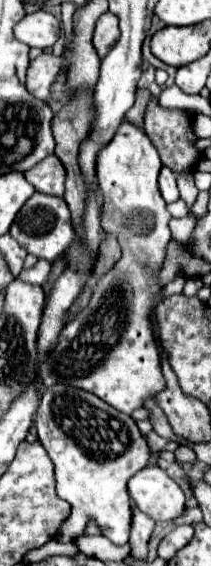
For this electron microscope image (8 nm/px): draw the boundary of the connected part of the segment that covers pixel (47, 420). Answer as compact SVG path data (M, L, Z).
M50 387L42 393L34 425L38 429L38 439L54 463L56 493L72 505L72 515L62 523L56 539L68 543L84 535L86 523L92 517L112 543L128 543L132 501L126 483L150 457L150 447L142 439L134 419L88 391L76 387Z

